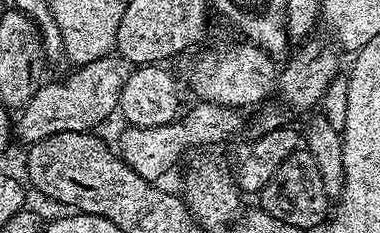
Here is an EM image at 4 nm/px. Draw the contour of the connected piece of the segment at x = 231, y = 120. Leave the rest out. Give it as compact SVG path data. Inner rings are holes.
M198 101L195 106L182 113L180 120L167 125L158 125L152 128L127 126L119 138L117 152L123 162L143 179L160 181L167 172L171 171L184 156L191 151L202 148L213 148L215 144L227 141L243 126L244 114L240 109L231 106L217 105L215 102Z

